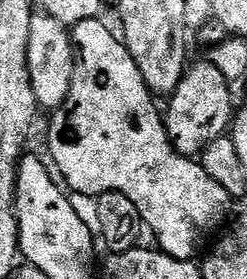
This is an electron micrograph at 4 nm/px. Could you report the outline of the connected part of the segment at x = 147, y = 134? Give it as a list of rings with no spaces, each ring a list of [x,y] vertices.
[[[95,18],[72,24],[75,62],[71,89],[65,104],[52,112],[53,120],[49,123],[49,151],[53,154],[54,163],[52,166],[70,192],[78,191],[79,194],[90,197],[108,191],[123,193],[123,197],[127,197],[135,205],[135,209],[139,209],[142,224],[148,230],[149,227],[153,230],[153,235],[157,238],[156,246],[161,251],[173,258],[192,260],[196,251],[205,242],[210,242],[209,234],[225,218],[230,218],[230,188],[219,185],[219,181],[207,174],[196,158],[181,155],[174,149],[162,112],[157,112],[158,100],[144,83],[138,65],[135,65],[118,32],[114,28],[113,32],[107,24],[101,22],[100,18]]]

